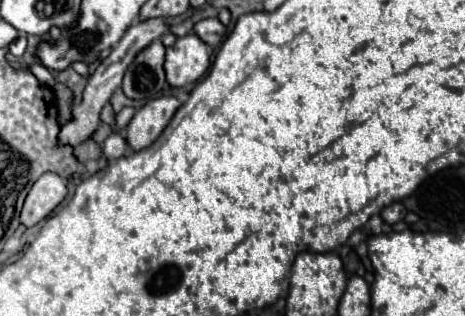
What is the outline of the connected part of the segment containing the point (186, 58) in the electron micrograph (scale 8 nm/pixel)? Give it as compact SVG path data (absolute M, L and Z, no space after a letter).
M194 33L176 39L176 43L166 49L164 71L170 87L184 87L198 81L208 71L208 67L208 47Z

